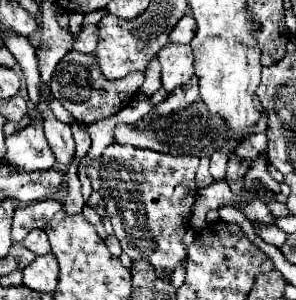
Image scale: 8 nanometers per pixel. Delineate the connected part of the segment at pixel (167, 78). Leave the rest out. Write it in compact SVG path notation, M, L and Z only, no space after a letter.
M170 43L164 49L160 49L158 61L162 65L162 87L168 93L174 91L174 87L190 81L190 77L194 75L190 45Z

